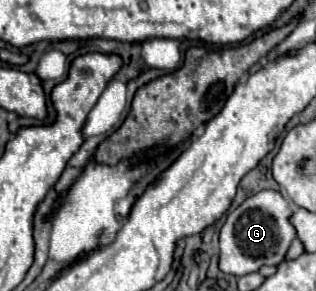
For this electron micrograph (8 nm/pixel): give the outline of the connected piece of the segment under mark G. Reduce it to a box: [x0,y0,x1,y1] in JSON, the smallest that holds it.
[220,191,296,275]

